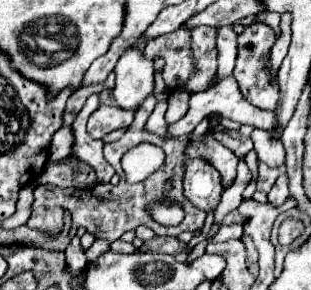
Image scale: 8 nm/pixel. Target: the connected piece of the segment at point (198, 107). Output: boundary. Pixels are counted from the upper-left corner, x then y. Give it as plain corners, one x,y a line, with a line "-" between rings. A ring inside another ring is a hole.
227,75
223,79
217,79
217,83
211,89
207,89
207,91
203,91
199,95
191,95
187,115
183,119
179,119
177,123
169,125
169,135
173,135
173,137
189,135
209,113
217,113
217,115
221,115
225,119
231,119
231,121
237,121
237,123
243,123
243,125
251,125
255,129
263,129
267,133
273,133
275,123
277,123
277,115
273,111
259,111
257,107
253,107
251,103
247,103
243,99
243,95
239,95
239,87
235,83
235,77

